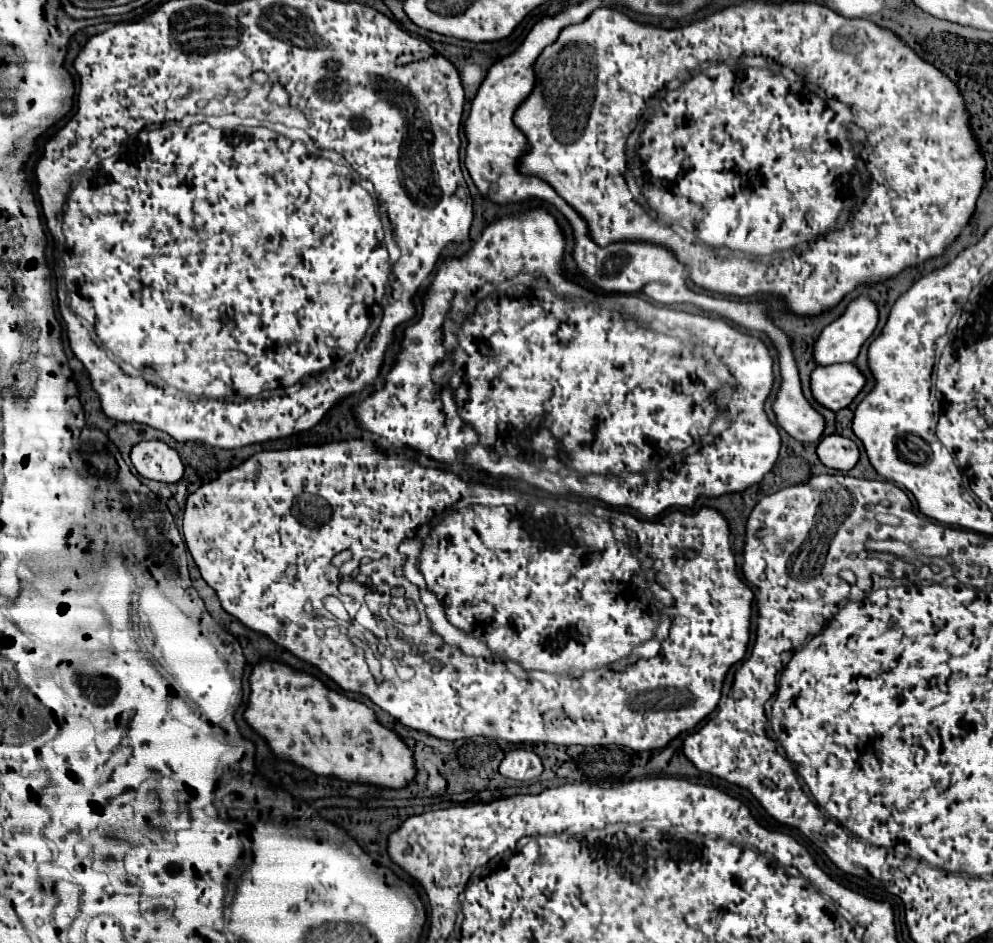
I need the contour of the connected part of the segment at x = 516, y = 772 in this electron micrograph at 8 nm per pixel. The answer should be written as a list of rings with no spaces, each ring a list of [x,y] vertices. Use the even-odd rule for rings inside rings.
[[[511,750],[499,764],[499,772],[511,780],[535,780],[543,772],[543,764],[537,754],[529,750]]]

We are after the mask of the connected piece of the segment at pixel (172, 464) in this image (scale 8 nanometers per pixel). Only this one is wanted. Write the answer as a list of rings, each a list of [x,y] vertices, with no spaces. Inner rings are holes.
[[[159,440],[139,442],[131,450],[131,462],[143,478],[151,478],[167,484],[179,482],[185,474],[185,466],[177,450]]]

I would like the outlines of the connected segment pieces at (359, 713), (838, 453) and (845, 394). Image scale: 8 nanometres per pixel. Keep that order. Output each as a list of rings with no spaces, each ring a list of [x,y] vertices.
[[[271,662],[257,664],[249,678],[249,684],[251,684],[251,696],[249,696],[249,706],[245,710],[245,720],[269,742],[269,746],[279,758],[291,760],[315,774],[335,776],[349,782],[387,786],[387,788],[405,788],[415,778],[413,752],[399,740],[399,736],[393,730],[383,728],[377,722],[373,710],[367,708],[365,704],[347,698],[343,694],[337,694],[311,674],[297,672],[283,664],[271,664]]]
[[[831,434],[821,438],[817,446],[819,460],[835,470],[851,470],[859,460],[859,448],[853,440],[843,438],[839,434]]]
[[[855,364],[817,366],[811,374],[811,392],[821,406],[839,412],[855,400],[865,382],[867,378]]]

